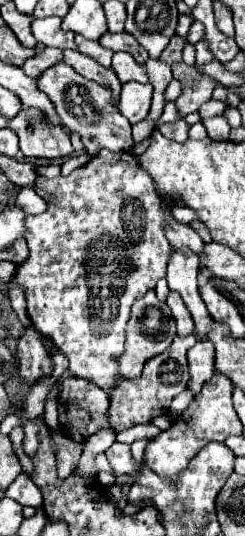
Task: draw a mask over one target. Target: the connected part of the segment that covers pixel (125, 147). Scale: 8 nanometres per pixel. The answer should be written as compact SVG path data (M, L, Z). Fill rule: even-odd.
M57 62L57 64L49 66L37 78L37 86L55 104L55 110L59 112L59 118L61 118L63 126L69 128L71 132L77 132L81 136L89 156L97 154L103 148L113 150L113 152L129 152L131 150L131 146L133 146L131 124L111 104L111 92L107 88L97 86L95 82L83 78L71 66L67 66L65 62Z

